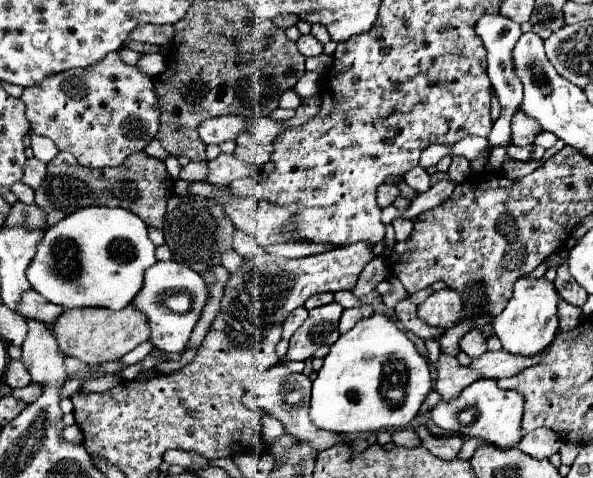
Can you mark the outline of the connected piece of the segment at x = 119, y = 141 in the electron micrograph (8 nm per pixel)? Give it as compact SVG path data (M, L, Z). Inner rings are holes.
M117 52L107 54L99 64L47 76L47 80L25 88L21 100L27 106L31 130L39 136L51 138L59 150L71 152L79 164L89 168L119 166L131 152L143 150L159 130L159 104L153 80L143 76L137 67L123 64Z

